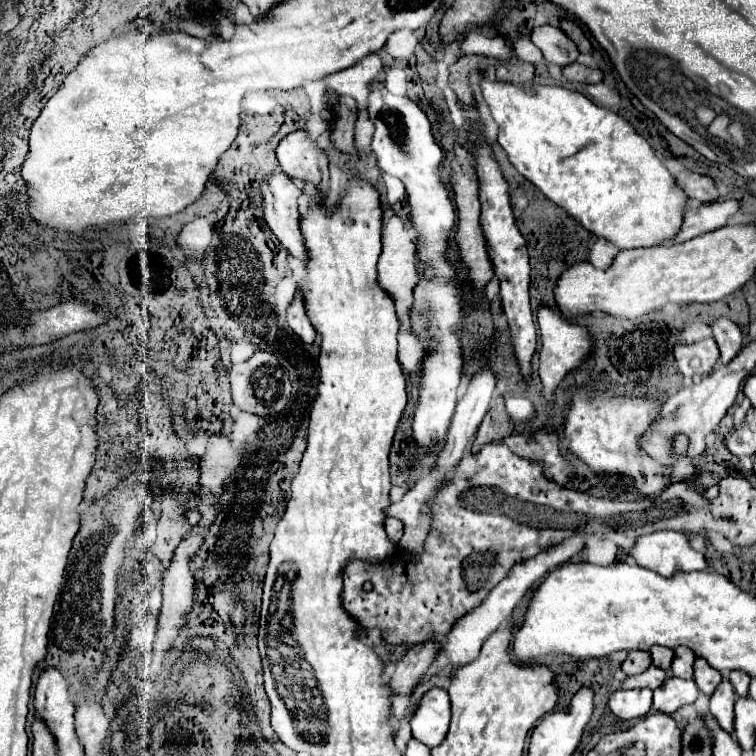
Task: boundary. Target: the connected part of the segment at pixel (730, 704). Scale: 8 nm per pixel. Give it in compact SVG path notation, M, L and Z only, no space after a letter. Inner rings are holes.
M724 674L724 680L710 698L710 714L716 718L718 726L728 734L734 734L734 702L736 702L736 692L732 690L728 676Z

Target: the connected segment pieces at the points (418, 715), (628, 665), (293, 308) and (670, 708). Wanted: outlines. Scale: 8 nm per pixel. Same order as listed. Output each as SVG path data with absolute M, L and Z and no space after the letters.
M442 688L428 690L420 698L418 708L410 720L412 736L418 742L426 744L428 748L436 748L444 740L448 732L448 724L450 724L448 692Z
M630 652L628 660L622 664L622 670L632 676L632 674L640 674L644 668L652 666L652 656L650 652Z
M300 296L294 298L294 302L288 306L288 326L298 336L302 342L314 342L316 340L316 330L310 324L304 308L304 300Z
M668 676L664 686L654 690L654 710L672 714L684 704L692 704L698 698L700 690L694 680L682 680L676 676Z

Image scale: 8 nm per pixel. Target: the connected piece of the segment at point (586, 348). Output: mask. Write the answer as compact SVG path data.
M546 304L538 306L536 312L536 320L540 326L540 340L542 340L542 348L540 348L540 366L538 366L538 376L542 380L542 394L546 398L546 402L554 402L554 392L560 386L560 382L576 368L582 366L584 358L592 352L594 346L594 338L590 334L590 330L586 326L578 326L568 322L558 310L552 310Z

